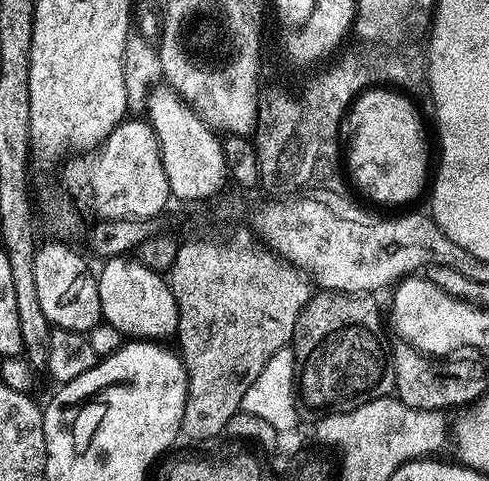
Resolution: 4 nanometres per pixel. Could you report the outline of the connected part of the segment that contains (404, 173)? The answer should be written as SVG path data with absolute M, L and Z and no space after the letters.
M390 87L363 90L350 107L346 125L350 127L348 169L355 187L370 200L382 205L402 205L414 200L428 183L428 143L422 134L420 115L403 92Z

